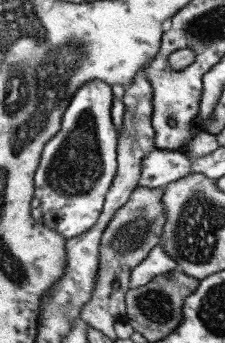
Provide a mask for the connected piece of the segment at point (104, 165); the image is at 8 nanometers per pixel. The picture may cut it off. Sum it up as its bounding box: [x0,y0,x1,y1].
[33,79,116,239]

